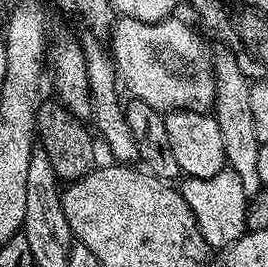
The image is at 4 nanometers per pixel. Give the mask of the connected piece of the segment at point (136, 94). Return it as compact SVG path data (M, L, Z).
M121 16L113 24L110 57L119 80L137 102L153 105L159 111L211 110L216 99L216 79L207 72L200 73L199 43L182 22L172 20L139 21Z

